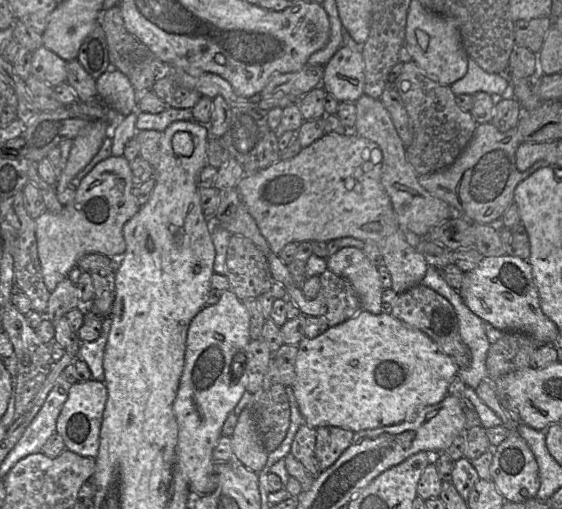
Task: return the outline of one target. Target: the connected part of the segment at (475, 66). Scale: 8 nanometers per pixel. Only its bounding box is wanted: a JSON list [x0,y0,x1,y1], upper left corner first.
[451,57,513,99]

